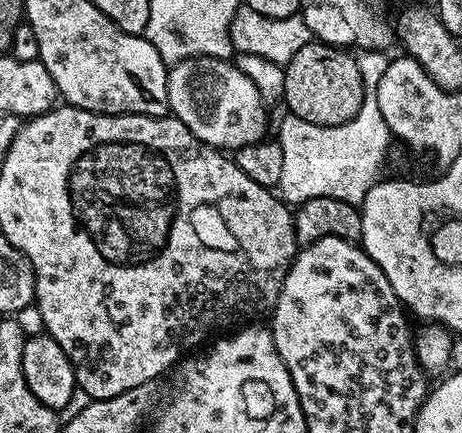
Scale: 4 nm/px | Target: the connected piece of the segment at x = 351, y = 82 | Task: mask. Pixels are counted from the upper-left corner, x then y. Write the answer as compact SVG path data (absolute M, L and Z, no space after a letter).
M316 39L310 40L308 46L299 51L295 51L295 55L287 65L284 66L285 71L285 95L283 98L284 104L289 104L288 112L294 117L303 119L304 121L315 121L318 125L338 125L339 123L347 123L357 112L361 109L361 104L364 99L364 85L363 79L357 72L357 58L350 55L348 57L346 50L341 47L327 47L324 41L318 41Z

